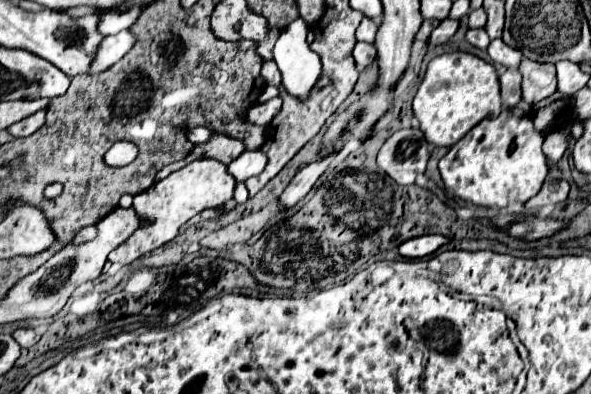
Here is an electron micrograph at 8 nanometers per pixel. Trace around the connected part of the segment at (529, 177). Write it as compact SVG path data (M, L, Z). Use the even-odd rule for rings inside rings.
M521 107L503 109L499 117L483 119L459 143L449 147L449 151L439 161L439 171L441 171L445 187L451 189L455 197L469 201L473 205L503 209L511 201L525 203L533 195L537 195L537 191L541 189L541 183L547 177L547 159L541 151L541 133L533 127L531 117Z

